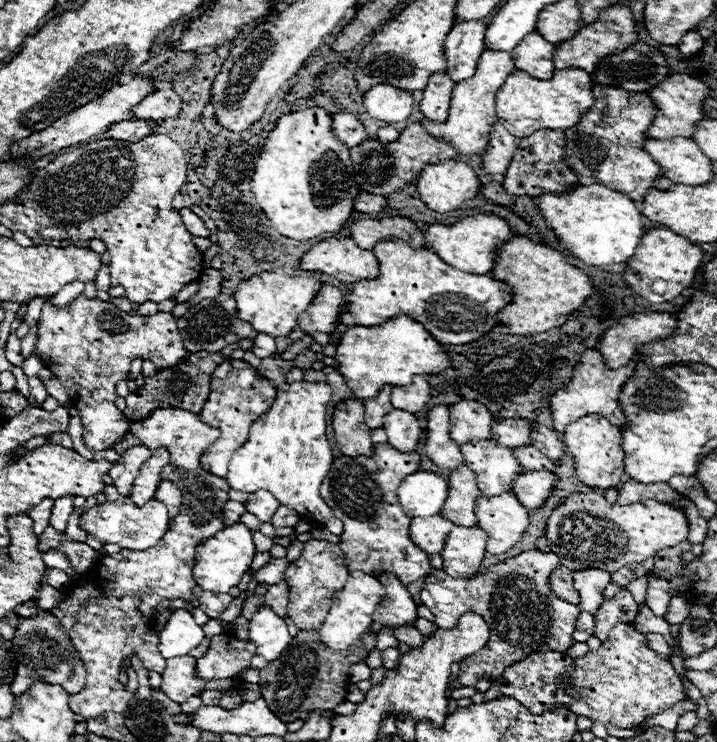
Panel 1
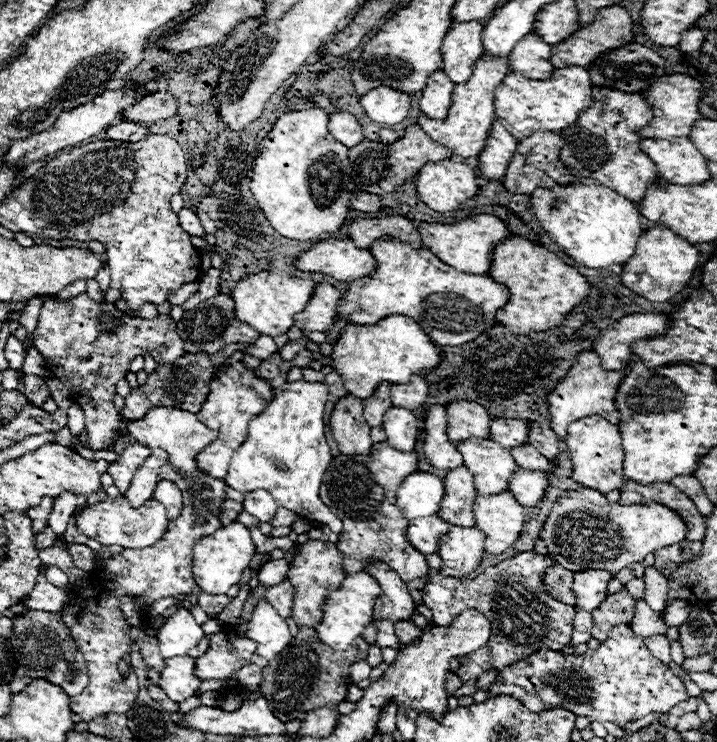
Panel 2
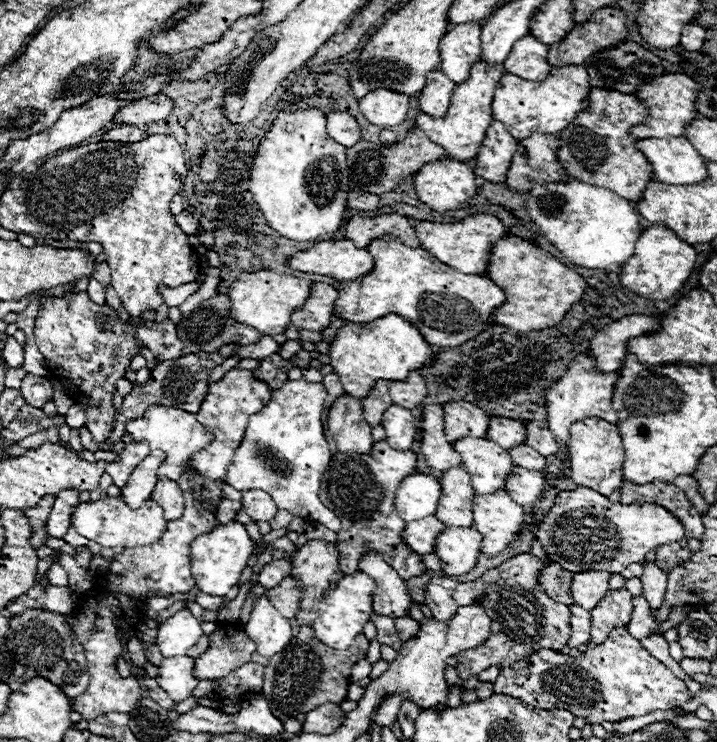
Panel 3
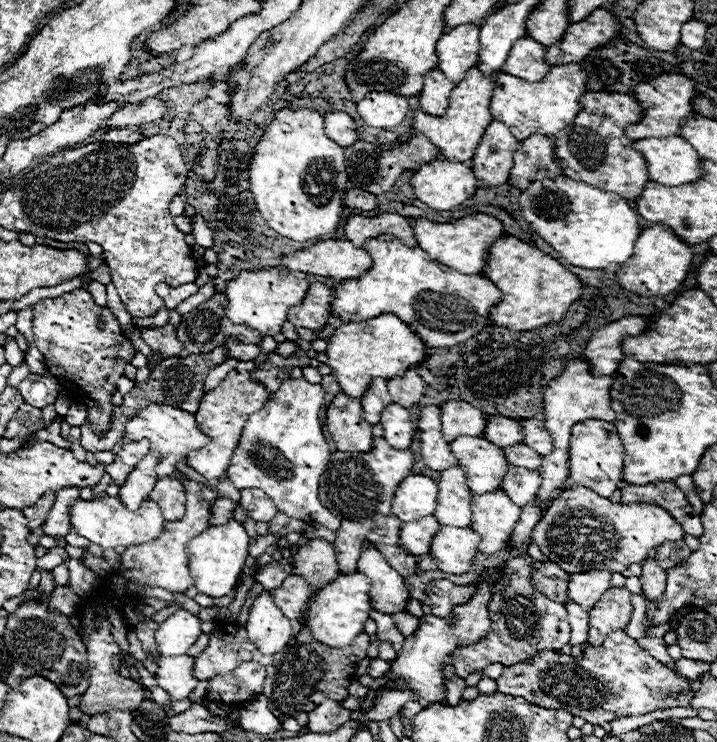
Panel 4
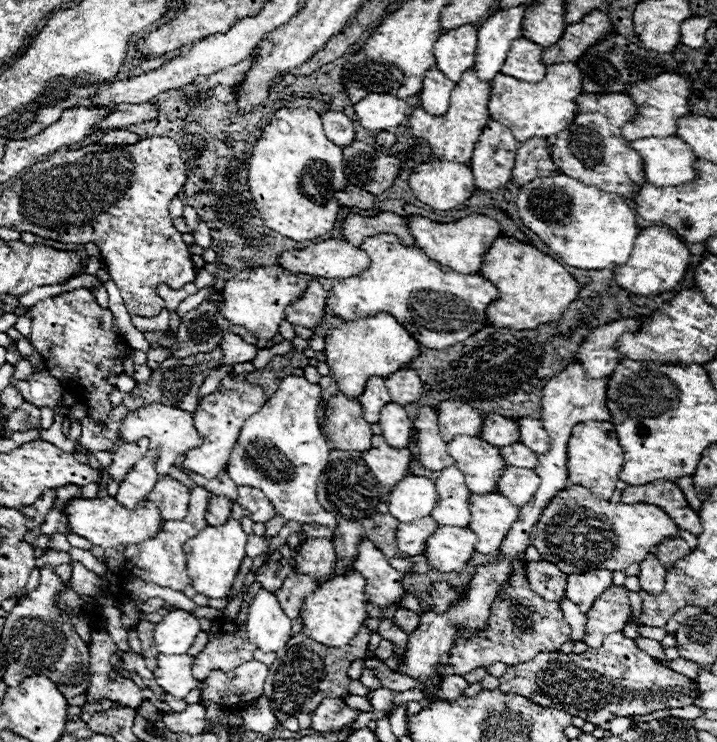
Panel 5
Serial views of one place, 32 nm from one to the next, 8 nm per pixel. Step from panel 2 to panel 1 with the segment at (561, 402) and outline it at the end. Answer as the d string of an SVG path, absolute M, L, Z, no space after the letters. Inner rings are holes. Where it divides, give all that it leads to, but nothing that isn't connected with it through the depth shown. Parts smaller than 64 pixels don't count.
M590 350L590 352L584 352L582 358L580 358L580 364L576 364L576 370L574 370L574 380L572 384L568 384L564 390L558 390L552 398L550 398L550 410L552 410L552 416L554 416L554 430L556 432L564 432L564 426L586 416L586 414L600 414L602 418L606 418L612 426L626 426L628 420L620 408L620 392L624 388L624 384L632 378L636 370L636 362L630 362L628 366L622 366L622 368L608 368L604 364L604 358L598 350Z

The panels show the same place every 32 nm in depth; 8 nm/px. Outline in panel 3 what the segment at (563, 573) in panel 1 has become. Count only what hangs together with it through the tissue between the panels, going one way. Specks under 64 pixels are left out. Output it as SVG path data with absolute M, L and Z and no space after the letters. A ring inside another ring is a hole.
M550 564L540 574L542 590L552 596L552 600L558 600L562 604L574 604L574 598L570 596L570 572L566 572L558 564Z

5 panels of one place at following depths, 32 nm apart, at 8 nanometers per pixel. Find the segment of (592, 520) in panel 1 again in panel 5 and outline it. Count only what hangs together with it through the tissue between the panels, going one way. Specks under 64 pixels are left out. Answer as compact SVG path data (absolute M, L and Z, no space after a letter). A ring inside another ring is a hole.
M570 486L548 502L538 524L534 524L530 544L562 572L582 574L590 570L626 570L630 564L642 562L650 548L662 540L678 536L676 522L654 504L612 504L594 498L584 486Z

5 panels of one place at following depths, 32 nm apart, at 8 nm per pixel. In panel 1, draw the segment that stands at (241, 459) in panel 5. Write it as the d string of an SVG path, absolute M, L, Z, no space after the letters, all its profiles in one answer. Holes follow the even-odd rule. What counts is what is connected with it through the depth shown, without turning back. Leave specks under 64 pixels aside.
M294 382L280 386L272 408L252 424L248 442L234 452L226 480L230 488L242 492L270 490L280 504L340 536L344 524L320 496L320 484L334 462L326 438L326 406L330 398L332 388L326 382Z

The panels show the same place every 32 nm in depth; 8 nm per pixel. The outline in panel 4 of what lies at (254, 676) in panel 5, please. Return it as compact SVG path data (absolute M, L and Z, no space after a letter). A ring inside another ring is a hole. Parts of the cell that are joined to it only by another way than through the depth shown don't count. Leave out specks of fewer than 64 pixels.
M258 662L240 664L234 672L226 676L214 676L210 680L210 690L206 694L208 700L216 702L248 702L254 696L262 694L262 684L266 676L266 666Z

